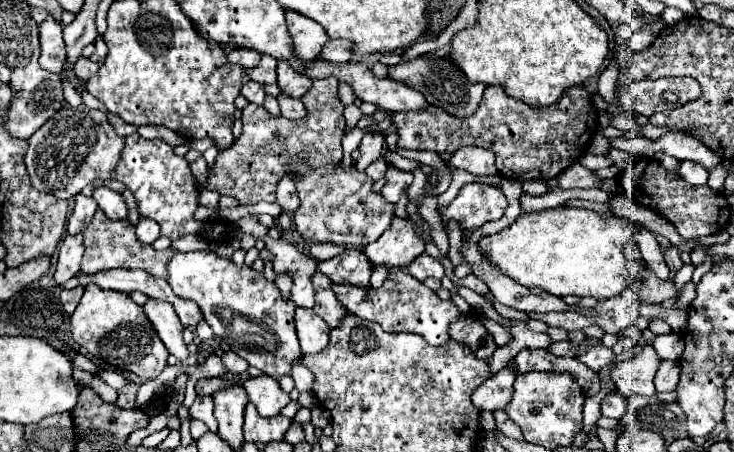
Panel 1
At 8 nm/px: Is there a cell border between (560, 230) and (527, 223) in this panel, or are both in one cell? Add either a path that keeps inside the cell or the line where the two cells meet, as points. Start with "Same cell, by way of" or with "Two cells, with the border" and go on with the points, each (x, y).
Same cell, by way of (538, 237)

